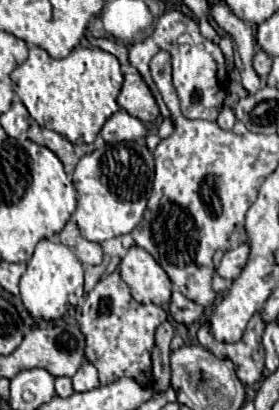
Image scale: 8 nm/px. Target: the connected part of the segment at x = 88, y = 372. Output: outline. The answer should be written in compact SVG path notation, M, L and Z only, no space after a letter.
M86 362L74 376L72 376L72 384L74 384L74 390L76 392L88 392L88 390L94 390L100 386L98 382L98 374L96 374L96 368Z

